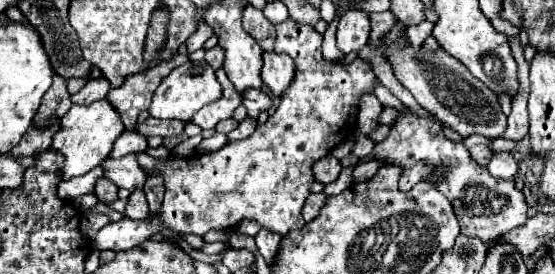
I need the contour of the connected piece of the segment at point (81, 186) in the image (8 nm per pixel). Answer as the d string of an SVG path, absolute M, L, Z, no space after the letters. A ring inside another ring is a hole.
M97 166L95 170L91 170L91 172L87 172L85 176L79 176L79 178L71 178L71 180L67 180L67 182L61 182L57 188L57 192L59 192L59 198L63 198L63 200L71 200L71 198L77 198L77 196L81 196L81 194L89 194L89 192L93 192L93 186L95 186L95 182L97 182L97 178L103 178L105 174L103 174L103 170L101 170L101 166Z

